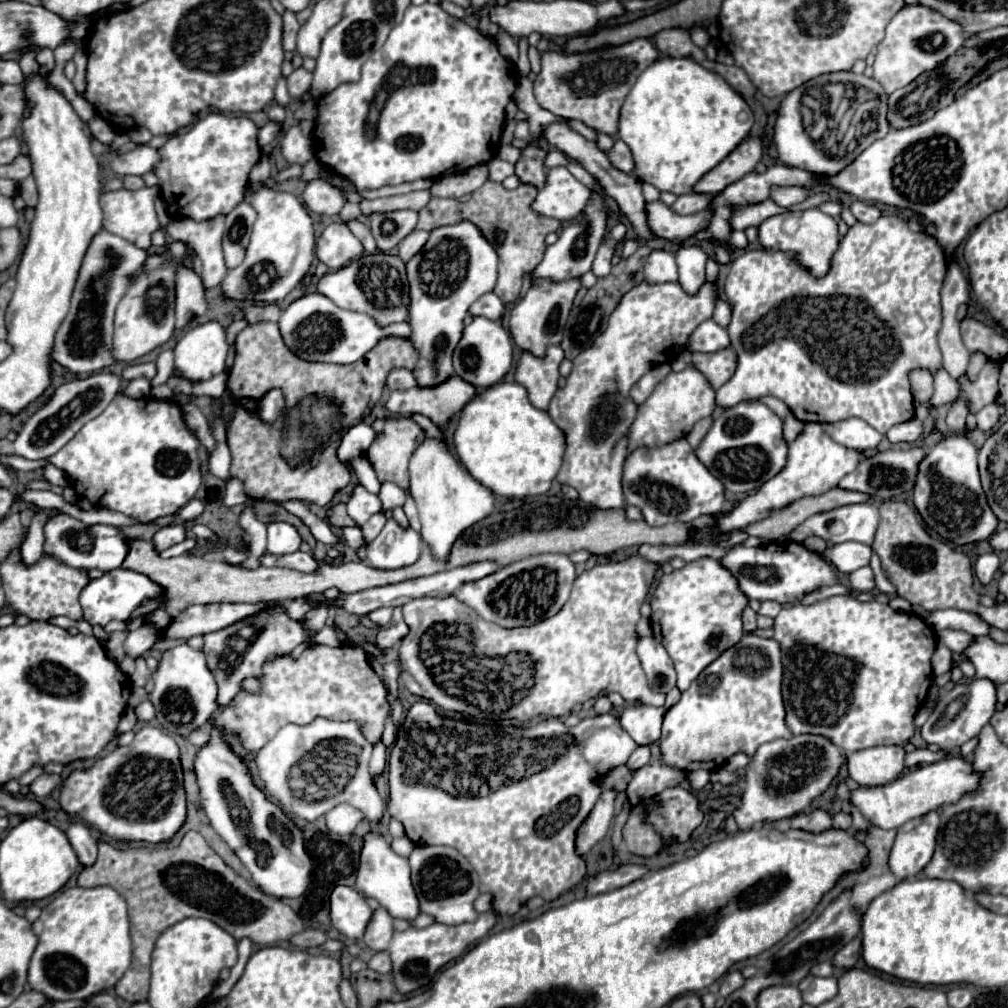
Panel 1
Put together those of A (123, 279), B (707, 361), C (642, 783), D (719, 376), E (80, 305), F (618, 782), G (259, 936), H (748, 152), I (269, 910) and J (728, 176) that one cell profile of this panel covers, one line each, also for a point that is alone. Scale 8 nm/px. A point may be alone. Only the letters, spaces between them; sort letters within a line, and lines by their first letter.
A E
B D
C
F
G I
H J

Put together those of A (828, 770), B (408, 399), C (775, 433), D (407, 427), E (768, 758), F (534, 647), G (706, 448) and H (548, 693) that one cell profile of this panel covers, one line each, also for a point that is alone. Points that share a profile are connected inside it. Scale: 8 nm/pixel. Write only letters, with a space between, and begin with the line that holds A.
A E
B
C G
D
F H

